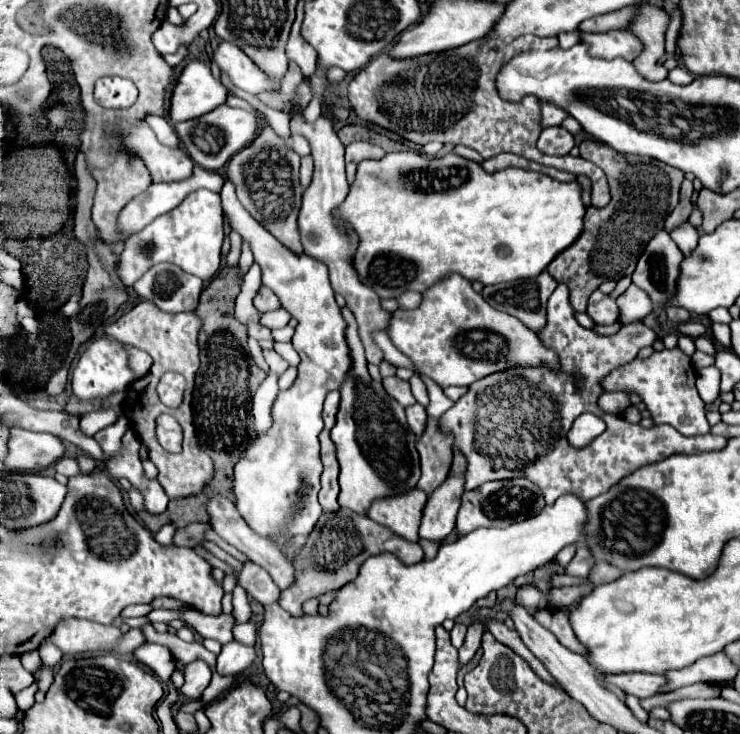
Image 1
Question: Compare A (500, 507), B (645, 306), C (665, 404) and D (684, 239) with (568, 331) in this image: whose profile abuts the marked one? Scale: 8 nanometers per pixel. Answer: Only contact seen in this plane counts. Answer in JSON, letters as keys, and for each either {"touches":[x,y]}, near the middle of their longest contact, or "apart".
{"A":{"touches":[513,478]},"B":{"touches":[632,322]},"C":{"touches":[681,432]},"D":"apart"}

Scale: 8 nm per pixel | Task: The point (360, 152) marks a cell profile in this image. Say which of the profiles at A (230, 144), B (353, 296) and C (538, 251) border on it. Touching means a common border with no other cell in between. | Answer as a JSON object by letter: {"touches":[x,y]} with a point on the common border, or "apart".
{"A":"apart","B":{"touches":[343,154]},"C":{"touches":[372,159]}}

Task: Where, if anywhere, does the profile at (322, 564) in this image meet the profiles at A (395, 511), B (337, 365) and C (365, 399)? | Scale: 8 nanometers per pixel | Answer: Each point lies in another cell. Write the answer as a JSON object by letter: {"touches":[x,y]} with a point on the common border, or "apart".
{"A":{"touches":[390,529]},"B":{"touches":[315,523]},"C":{"touches":[351,509]}}

